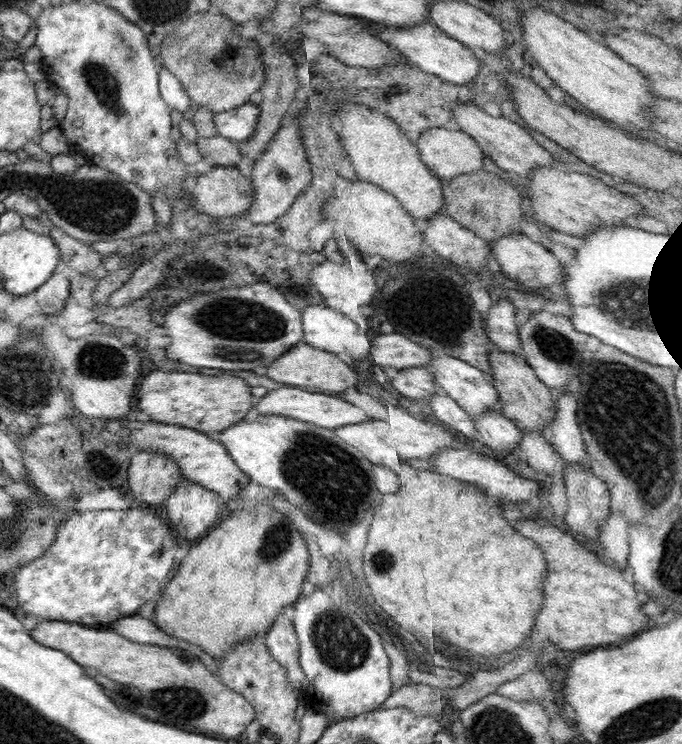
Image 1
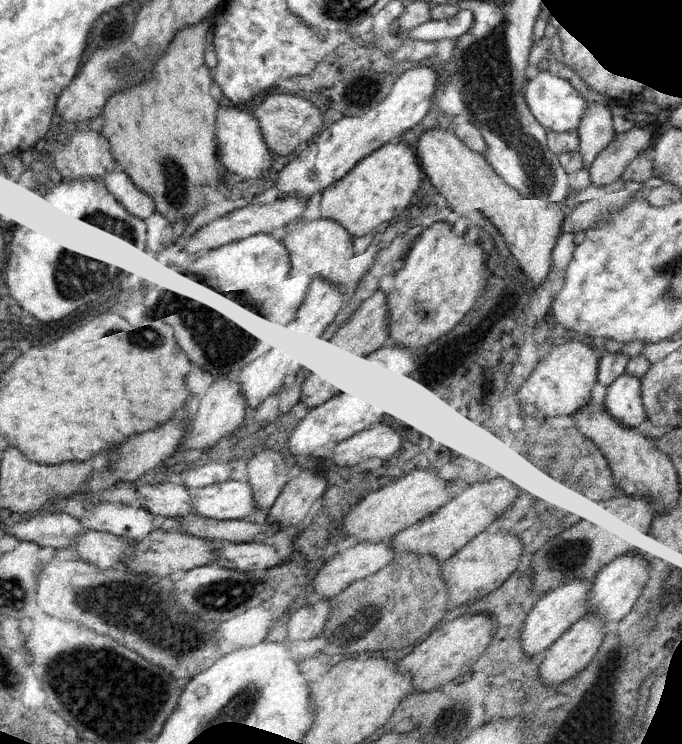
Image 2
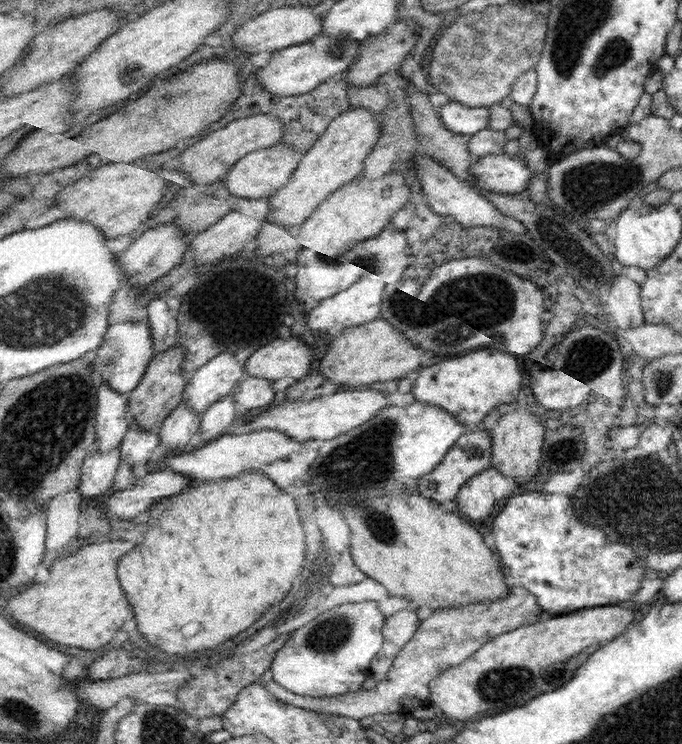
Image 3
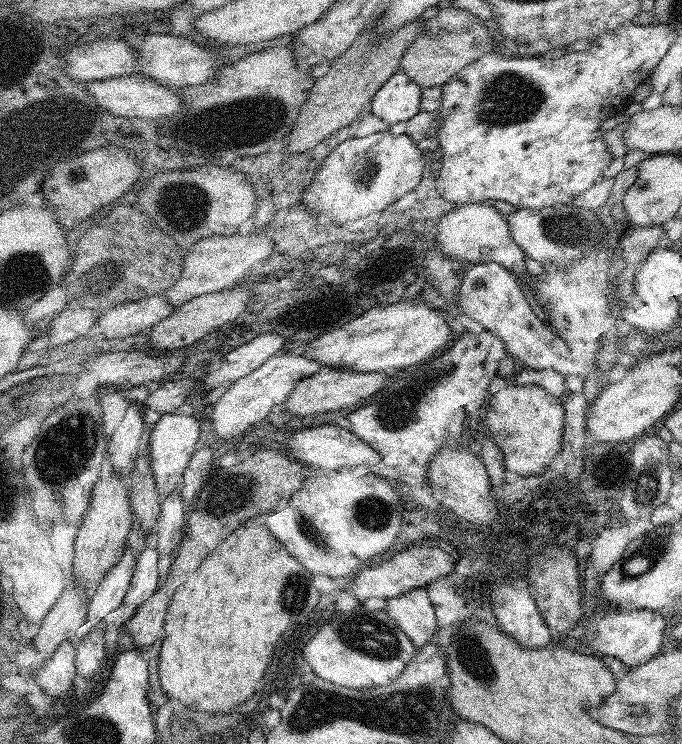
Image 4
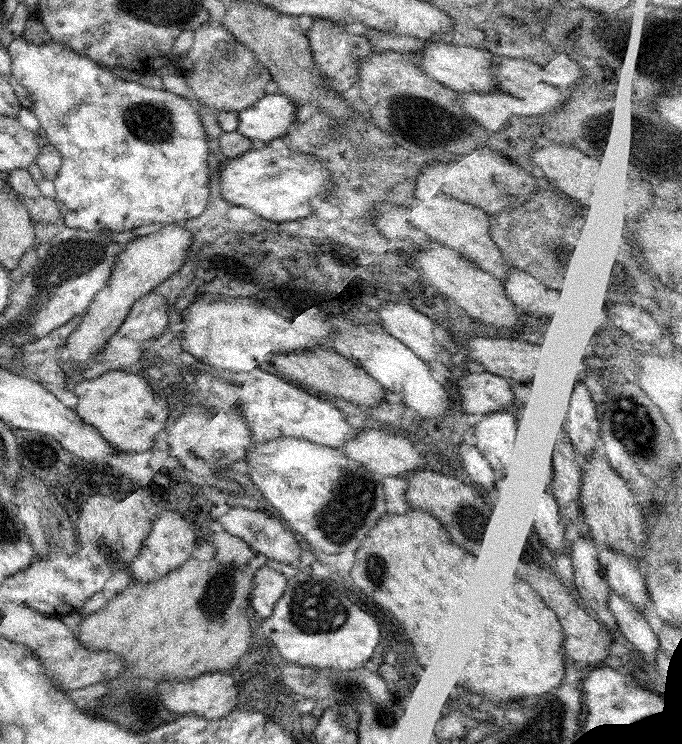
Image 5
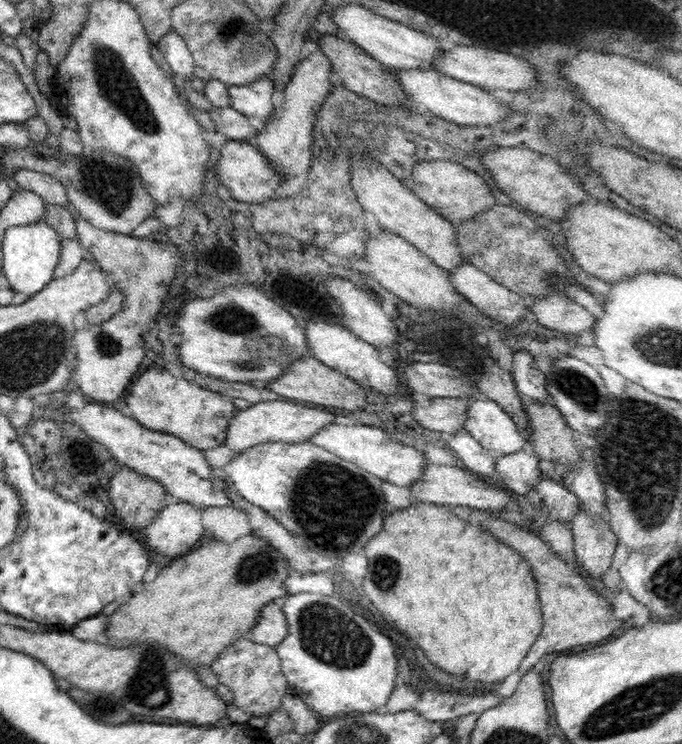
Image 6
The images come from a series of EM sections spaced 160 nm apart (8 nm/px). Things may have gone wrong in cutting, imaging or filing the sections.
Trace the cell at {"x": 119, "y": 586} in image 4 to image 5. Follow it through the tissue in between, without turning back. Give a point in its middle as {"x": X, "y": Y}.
{"x": 624, "y": 575}

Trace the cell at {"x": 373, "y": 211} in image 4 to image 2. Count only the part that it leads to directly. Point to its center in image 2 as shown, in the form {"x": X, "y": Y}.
{"x": 563, "y": 381}

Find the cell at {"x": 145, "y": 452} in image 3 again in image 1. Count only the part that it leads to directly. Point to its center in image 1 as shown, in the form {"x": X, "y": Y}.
{"x": 534, "y": 451}

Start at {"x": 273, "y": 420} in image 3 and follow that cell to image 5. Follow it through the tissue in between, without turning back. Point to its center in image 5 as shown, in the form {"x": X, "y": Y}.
{"x": 216, "y": 434}

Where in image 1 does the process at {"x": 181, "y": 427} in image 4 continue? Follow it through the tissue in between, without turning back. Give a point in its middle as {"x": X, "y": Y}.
{"x": 467, "y": 387}

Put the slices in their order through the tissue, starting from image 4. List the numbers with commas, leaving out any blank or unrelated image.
4, 5, 2, 6, 1, 3

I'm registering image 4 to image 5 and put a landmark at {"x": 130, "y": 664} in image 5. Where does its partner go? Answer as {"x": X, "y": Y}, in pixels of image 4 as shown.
{"x": 553, "y": 708}

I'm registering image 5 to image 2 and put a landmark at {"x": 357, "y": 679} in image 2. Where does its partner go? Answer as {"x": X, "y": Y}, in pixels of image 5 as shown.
{"x": 641, "y": 240}

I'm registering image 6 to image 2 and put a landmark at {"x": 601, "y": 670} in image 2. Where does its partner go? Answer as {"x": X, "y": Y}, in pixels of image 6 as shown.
{"x": 531, "y": 43}

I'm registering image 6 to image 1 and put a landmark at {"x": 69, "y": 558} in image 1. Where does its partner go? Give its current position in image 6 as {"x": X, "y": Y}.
{"x": 46, "y": 555}

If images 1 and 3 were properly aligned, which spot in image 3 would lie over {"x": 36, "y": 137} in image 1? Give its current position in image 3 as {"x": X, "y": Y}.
{"x": 663, "y": 119}

